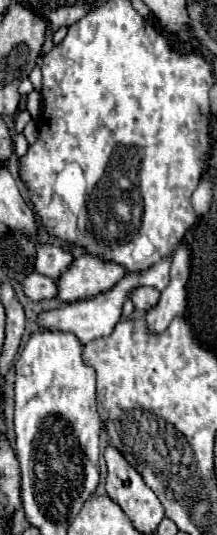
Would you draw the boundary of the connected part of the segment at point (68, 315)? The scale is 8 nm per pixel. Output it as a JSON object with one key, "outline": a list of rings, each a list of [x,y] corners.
{"outline":[[[166,256],[162,258],[158,264],[150,266],[148,270],[144,272],[128,272],[120,282],[116,282],[110,290],[94,296],[94,298],[88,298],[88,300],[78,300],[78,302],[72,302],[72,304],[66,304],[64,308],[58,308],[58,310],[50,310],[50,312],[44,312],[38,316],[38,324],[42,328],[50,328],[50,330],[60,330],[60,332],[72,332],[82,344],[88,344],[96,338],[104,338],[108,336],[114,326],[120,322],[120,316],[122,316],[122,304],[126,298],[132,296],[132,292],[140,286],[152,286],[152,288],[158,288],[158,290],[164,290],[170,282],[170,258],[172,256]]]}

